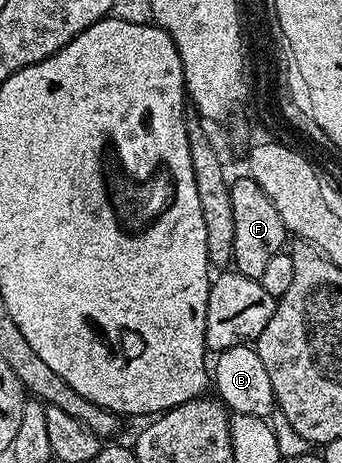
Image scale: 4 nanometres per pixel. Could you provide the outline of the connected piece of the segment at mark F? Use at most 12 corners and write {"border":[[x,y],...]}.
{"border":[[254,179],[231,182],[232,265],[259,279],[285,248],[282,215]]}

